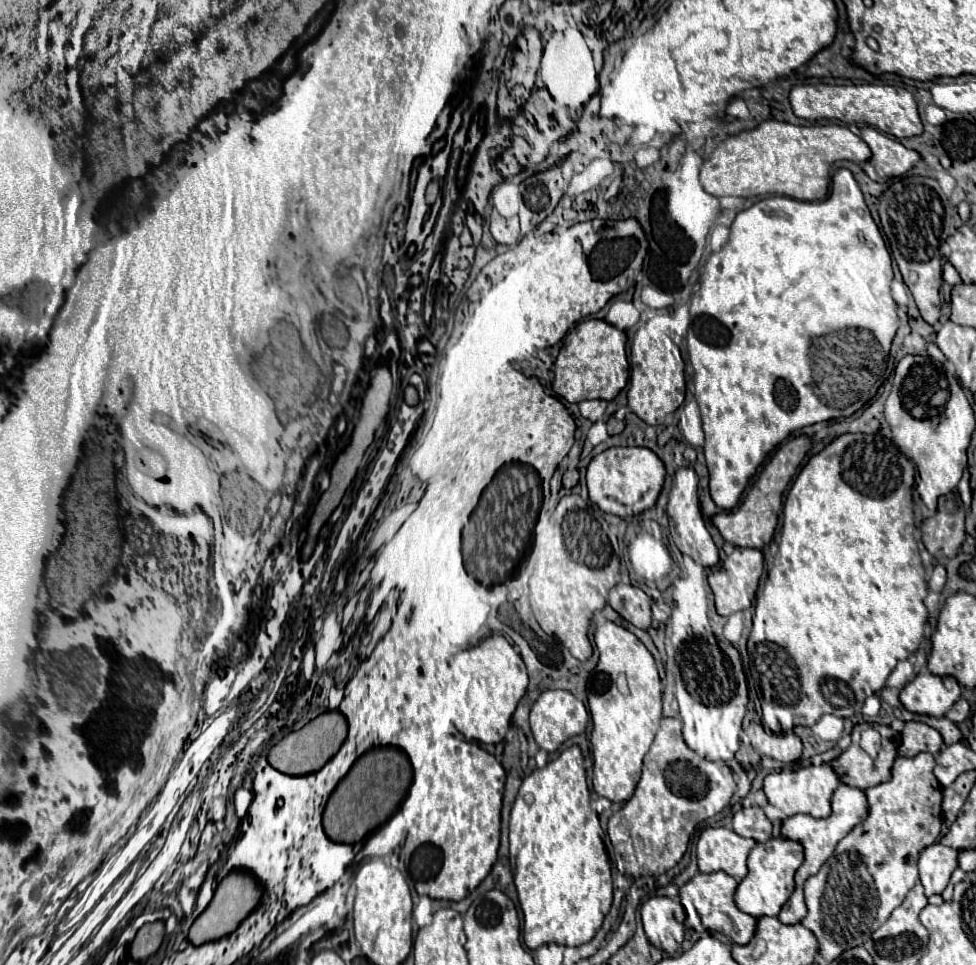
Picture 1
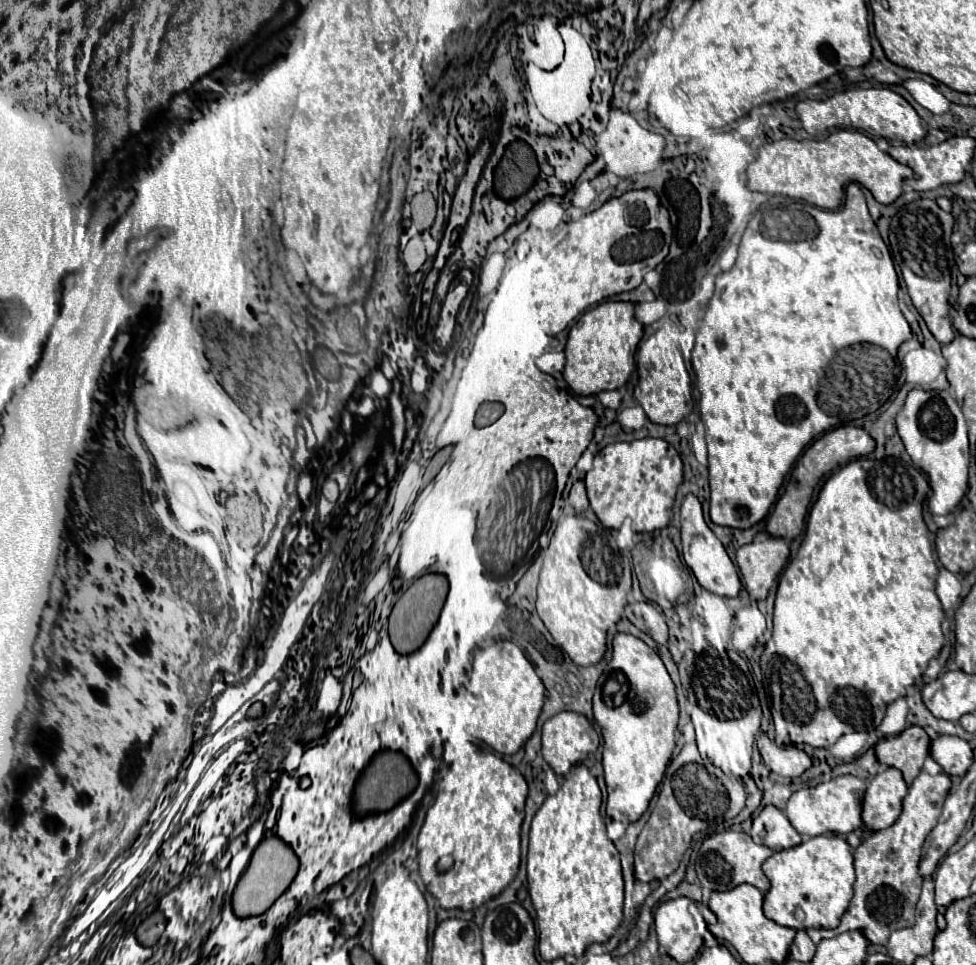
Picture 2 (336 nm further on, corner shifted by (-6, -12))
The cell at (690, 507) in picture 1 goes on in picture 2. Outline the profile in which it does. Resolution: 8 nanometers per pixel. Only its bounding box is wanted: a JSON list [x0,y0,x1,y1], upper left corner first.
[680,494,741,596]

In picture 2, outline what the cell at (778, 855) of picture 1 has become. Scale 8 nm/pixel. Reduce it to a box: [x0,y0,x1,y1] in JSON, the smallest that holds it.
[763,836,853,928]

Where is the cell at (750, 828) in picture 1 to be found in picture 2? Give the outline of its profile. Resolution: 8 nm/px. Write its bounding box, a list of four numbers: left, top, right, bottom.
[751,806,801,852]

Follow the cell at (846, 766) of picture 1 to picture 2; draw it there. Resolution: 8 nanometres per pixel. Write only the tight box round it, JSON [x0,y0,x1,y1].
[875,726,929,786]

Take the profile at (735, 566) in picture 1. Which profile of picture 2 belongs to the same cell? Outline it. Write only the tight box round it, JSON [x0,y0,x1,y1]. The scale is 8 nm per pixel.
[737,538,789,600]

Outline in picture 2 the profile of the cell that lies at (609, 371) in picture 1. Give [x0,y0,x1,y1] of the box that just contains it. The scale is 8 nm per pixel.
[563,302,643,396]

